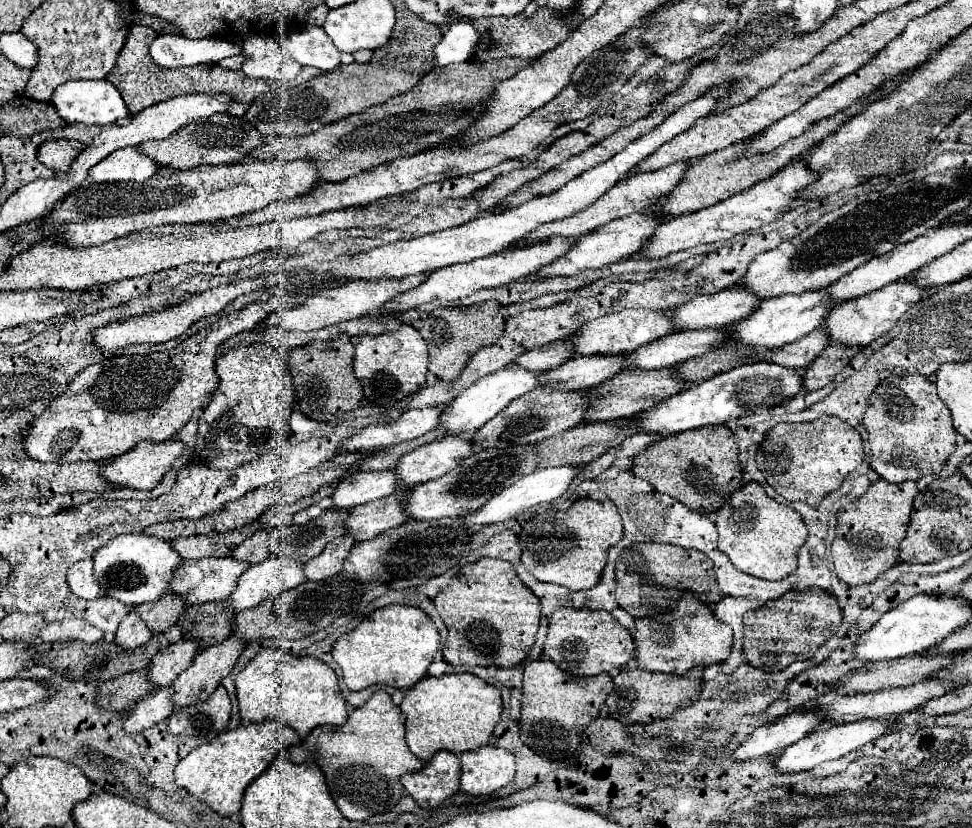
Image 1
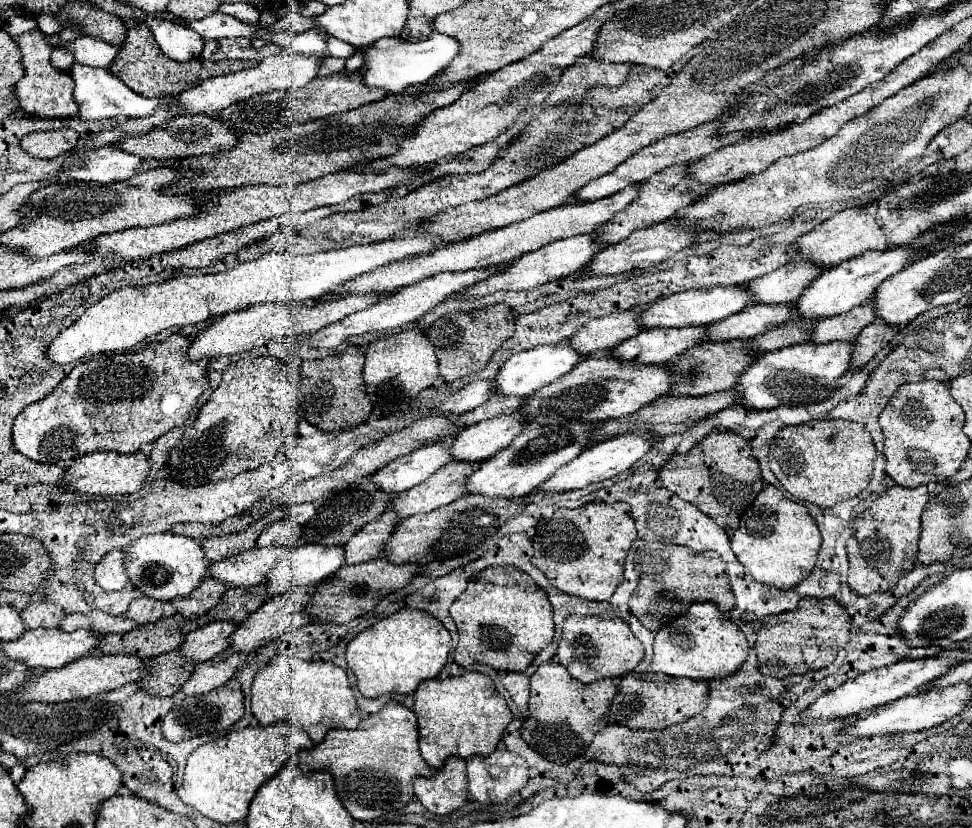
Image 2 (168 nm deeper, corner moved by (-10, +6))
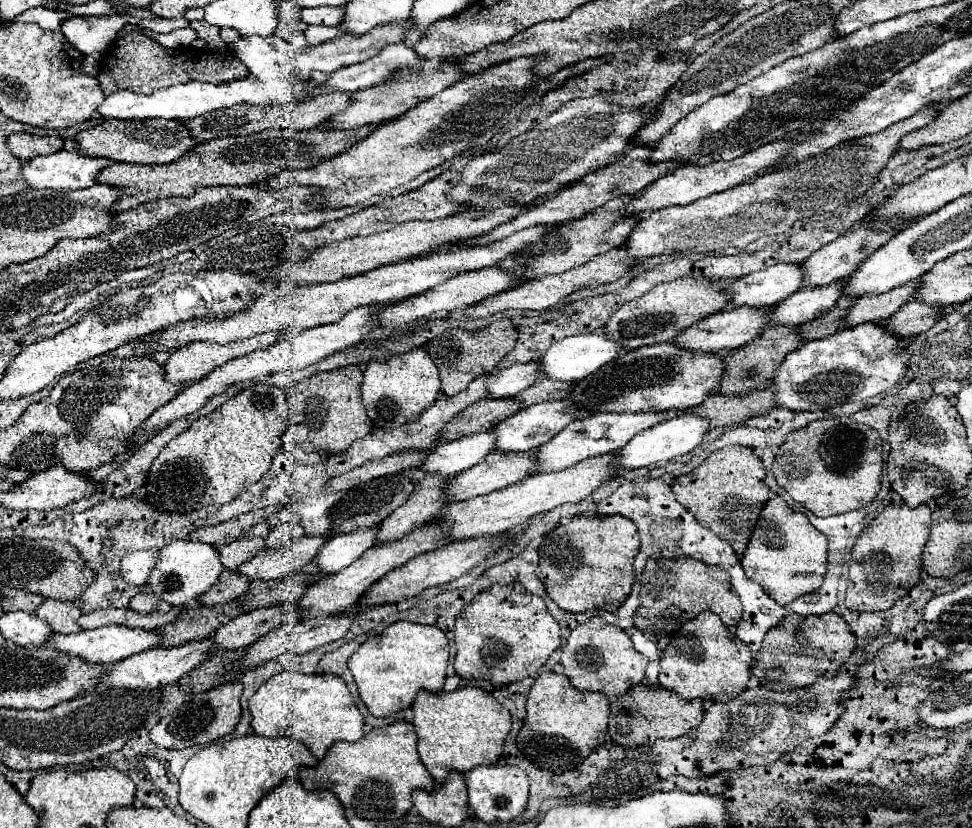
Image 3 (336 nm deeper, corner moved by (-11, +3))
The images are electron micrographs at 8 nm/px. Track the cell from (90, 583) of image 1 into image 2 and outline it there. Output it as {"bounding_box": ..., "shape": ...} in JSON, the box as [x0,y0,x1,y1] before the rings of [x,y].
{"bounding_box":[95,550,129,592],"shape":[[[123,550],[109,552],[95,568],[95,580],[101,588],[113,592],[129,586],[129,576],[125,572],[125,554]]]}

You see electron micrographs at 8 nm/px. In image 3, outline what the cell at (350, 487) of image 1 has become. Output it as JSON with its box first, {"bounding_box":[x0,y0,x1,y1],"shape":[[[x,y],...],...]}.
{"bounding_box":[418,431,494,475],"shape":[[[492,431],[470,435],[470,437],[460,437],[456,441],[448,441],[444,445],[438,445],[432,449],[432,453],[422,461],[418,467],[422,473],[430,475],[456,475],[458,471],[464,471],[484,455],[494,451],[494,435]]]}

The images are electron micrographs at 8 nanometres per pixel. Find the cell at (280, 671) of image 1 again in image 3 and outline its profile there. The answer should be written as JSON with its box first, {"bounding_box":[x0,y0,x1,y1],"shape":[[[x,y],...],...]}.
{"bounding_box":[250,669,364,759],"shape":[[[292,669],[272,675],[250,699],[252,729],[264,737],[294,737],[322,759],[336,741],[358,741],[364,735],[364,719],[342,677],[304,675]]]}

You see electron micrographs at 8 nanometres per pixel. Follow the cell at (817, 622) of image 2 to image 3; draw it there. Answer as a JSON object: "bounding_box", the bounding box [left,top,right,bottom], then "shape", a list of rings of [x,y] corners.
{"bounding_box":[752,613,856,691],"shape":[[[792,613],[776,629],[770,629],[766,633],[752,671],[760,679],[760,685],[774,691],[788,691],[802,685],[806,687],[820,675],[834,677],[854,649],[856,637],[840,615],[822,613],[800,617]]]}

